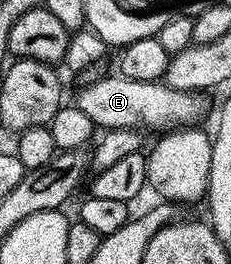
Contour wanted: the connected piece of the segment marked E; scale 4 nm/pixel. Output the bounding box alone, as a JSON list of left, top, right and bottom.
[73,76,207,132]

